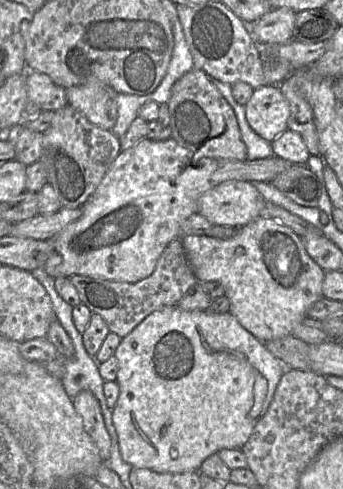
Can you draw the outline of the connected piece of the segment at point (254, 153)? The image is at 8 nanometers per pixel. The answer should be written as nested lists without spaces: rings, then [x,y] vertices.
[[[208,76],[208,78],[234,110],[239,125],[241,138],[244,141],[247,149],[247,160],[260,160],[274,156],[271,142],[261,138],[247,122],[245,106],[240,105],[234,99],[232,95],[232,85],[220,82],[210,76]]]

